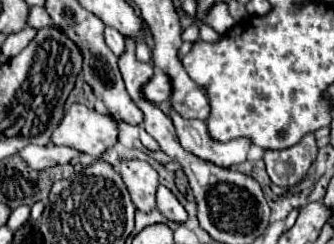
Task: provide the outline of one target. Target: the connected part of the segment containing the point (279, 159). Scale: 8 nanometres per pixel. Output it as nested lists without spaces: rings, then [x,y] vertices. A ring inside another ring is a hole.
[[[307,134],[301,142],[285,150],[265,150],[267,174],[277,186],[297,184],[317,158],[317,144],[313,134]]]

